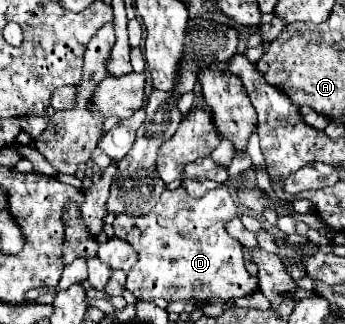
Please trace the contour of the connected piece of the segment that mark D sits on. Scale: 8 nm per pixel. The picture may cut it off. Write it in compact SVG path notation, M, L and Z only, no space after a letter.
M221 185L205 197L195 199L183 187L163 191L159 203L143 217L117 215L115 235L129 241L139 253L139 261L127 273L127 289L141 301L213 301L247 297L257 287L257 279L245 269L243 245L225 231L225 221L237 215L237 205Z

